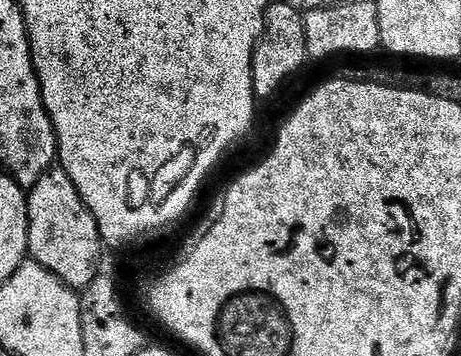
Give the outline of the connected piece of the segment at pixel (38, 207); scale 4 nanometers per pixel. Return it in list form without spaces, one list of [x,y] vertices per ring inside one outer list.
[[[54,165],[27,192],[28,196],[28,253],[31,262],[42,265],[54,277],[58,277],[73,291],[80,293],[94,281],[97,272],[101,270],[100,265],[100,247],[102,240],[100,230],[78,189],[74,189],[74,181],[65,173],[63,167]]]

